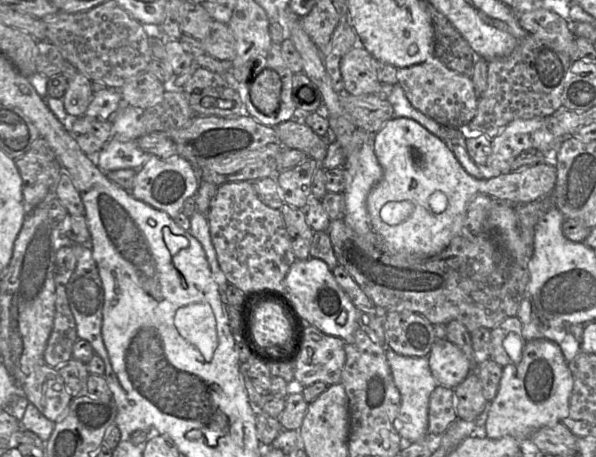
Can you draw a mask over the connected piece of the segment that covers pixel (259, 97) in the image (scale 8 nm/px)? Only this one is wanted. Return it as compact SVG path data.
M263 69L249 87L253 105L265 115L271 115L279 108L282 82L278 73L272 69Z

